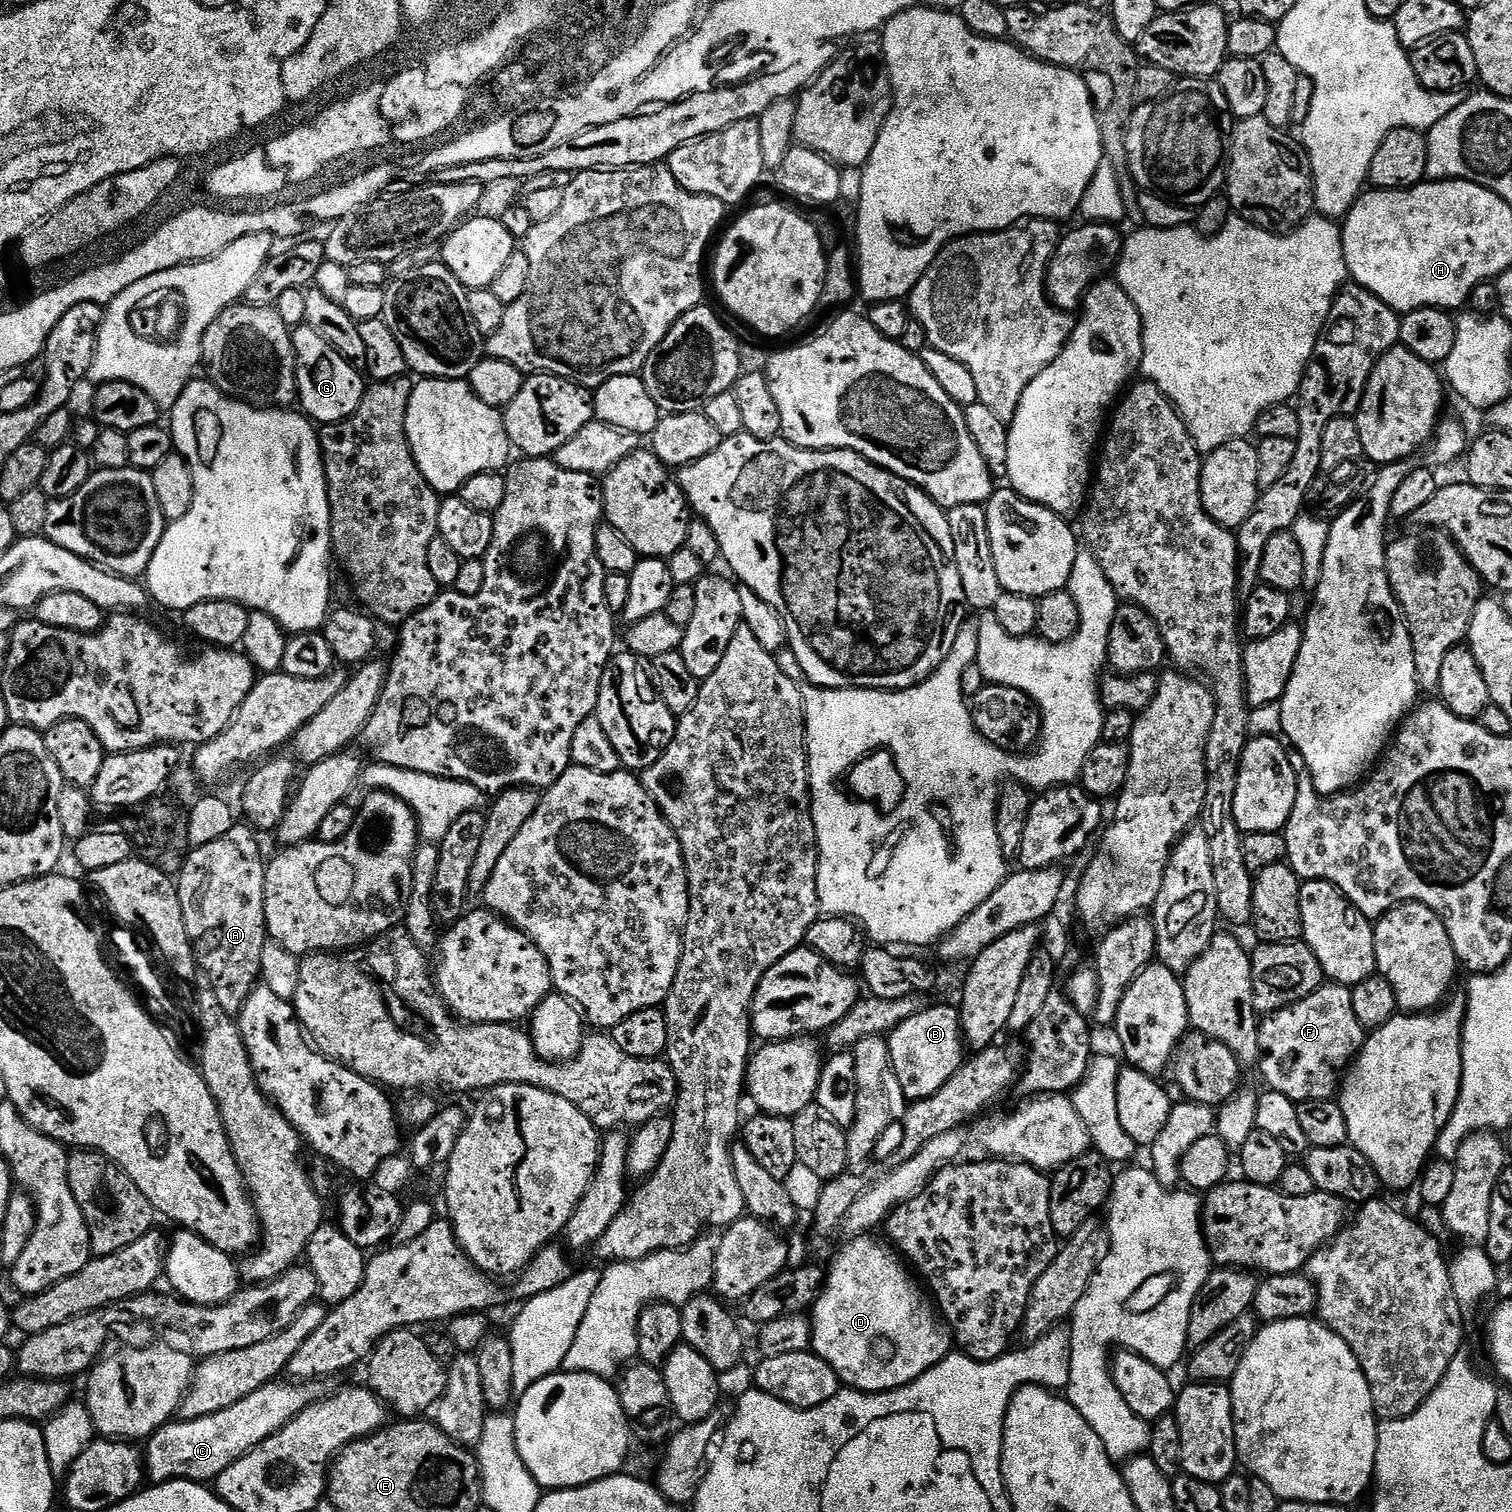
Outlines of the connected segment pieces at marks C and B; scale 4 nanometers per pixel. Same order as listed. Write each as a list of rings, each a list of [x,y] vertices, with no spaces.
[[[319,1380],[303,1382],[273,1382],[254,1390],[246,1398],[234,1402],[226,1410],[218,1410],[197,1420],[181,1419],[180,1424],[169,1422],[151,1436],[146,1447],[146,1476],[152,1484],[167,1480],[212,1482],[230,1465],[241,1460],[275,1432],[281,1432],[292,1419],[302,1414],[311,1404],[325,1399],[324,1384]]]
[[[940,1004],[937,1008],[921,1007],[914,1018],[906,1018],[887,1037],[890,1062],[894,1074],[898,1074],[898,1086],[902,1086],[909,1101],[921,1100],[934,1090],[942,1090],[966,1059],[966,1041],[960,1031],[960,1014],[955,1007]]]

